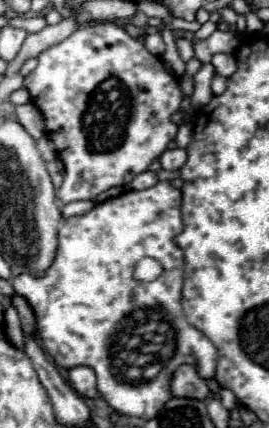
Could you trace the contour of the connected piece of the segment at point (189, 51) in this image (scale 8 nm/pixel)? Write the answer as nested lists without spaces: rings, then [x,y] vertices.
[[[179,38],[176,40],[177,48],[179,48],[179,56],[183,58],[183,62],[189,62],[195,52],[193,52],[192,42],[188,41],[185,38]]]

